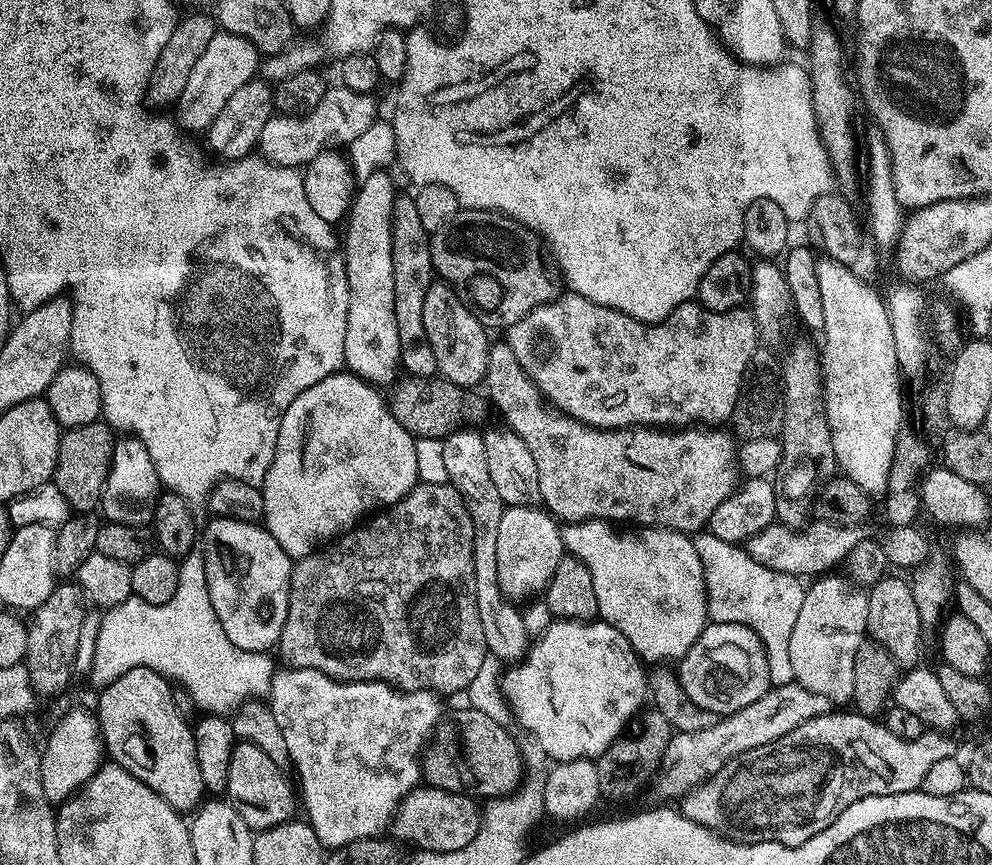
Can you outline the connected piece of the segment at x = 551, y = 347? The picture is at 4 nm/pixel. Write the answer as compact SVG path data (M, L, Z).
M575 294L561 295L559 300L550 304L543 304L519 320L517 324L511 324L506 329L506 343L514 350L516 361L526 370L529 378L538 386L545 401L551 407L565 412L583 424L592 428L631 428L633 426L690 426L696 423L700 426L720 426L731 421L732 411L738 402L740 387L744 381L744 374L748 371L748 365L752 363L758 347L758 329L756 320L747 307L735 308L729 312L715 312L705 308L699 302L689 302L677 306L665 320L659 320L657 324L644 324L641 320L630 318L613 308L602 306L598 302L590 302L586 298Z

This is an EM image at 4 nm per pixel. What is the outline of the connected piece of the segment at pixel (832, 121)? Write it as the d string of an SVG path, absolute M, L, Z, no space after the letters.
M818 26L812 35L808 51L815 120L820 126L820 137L831 159L833 171L840 177L848 176L856 160L856 138L852 122L852 92L842 74L842 46L830 28Z

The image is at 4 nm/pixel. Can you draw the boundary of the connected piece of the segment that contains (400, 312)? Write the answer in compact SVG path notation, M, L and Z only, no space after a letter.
M397 195L392 219L394 230L394 322L398 364L409 377L432 378L437 375L434 350L430 338L426 338L426 326L422 322L422 305L426 303L426 290L434 279L432 267L432 241L430 234L418 218L418 206L411 195Z

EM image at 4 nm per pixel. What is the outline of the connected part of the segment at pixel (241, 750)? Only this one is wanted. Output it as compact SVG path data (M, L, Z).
M245 740L232 747L230 774L226 774L226 799L253 833L284 824L298 812L298 792L289 773L280 768L270 754Z

